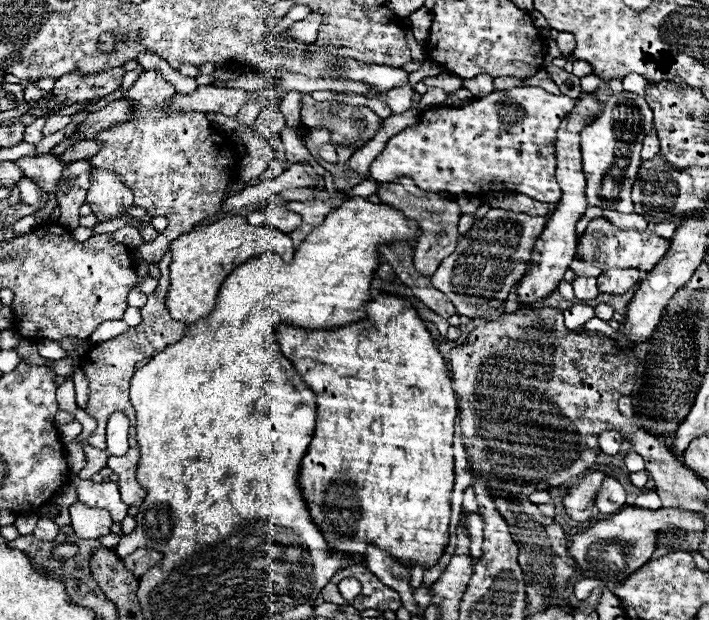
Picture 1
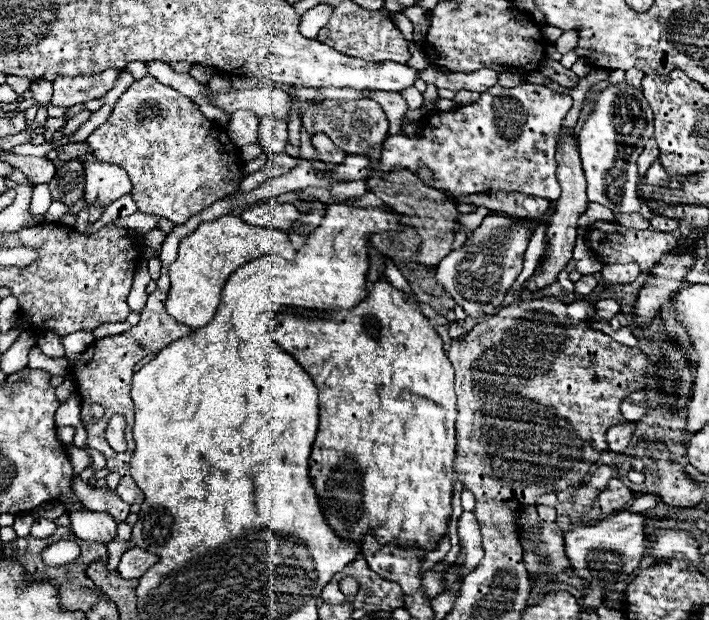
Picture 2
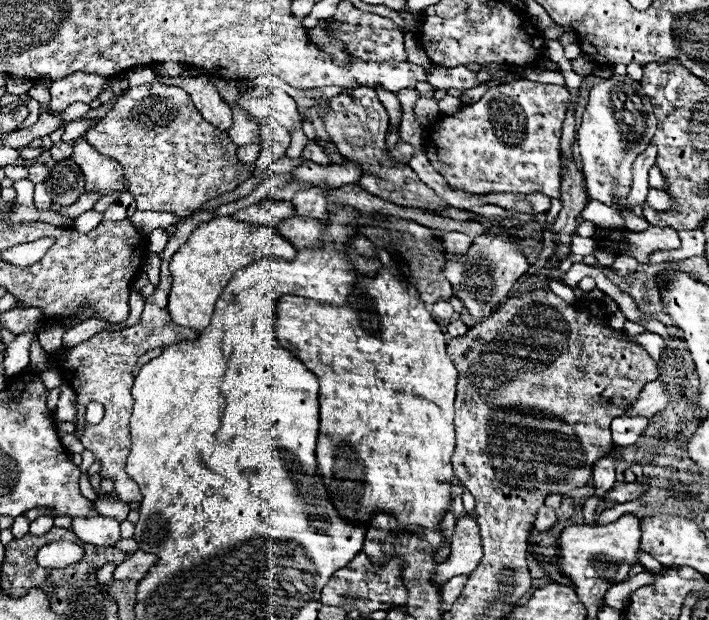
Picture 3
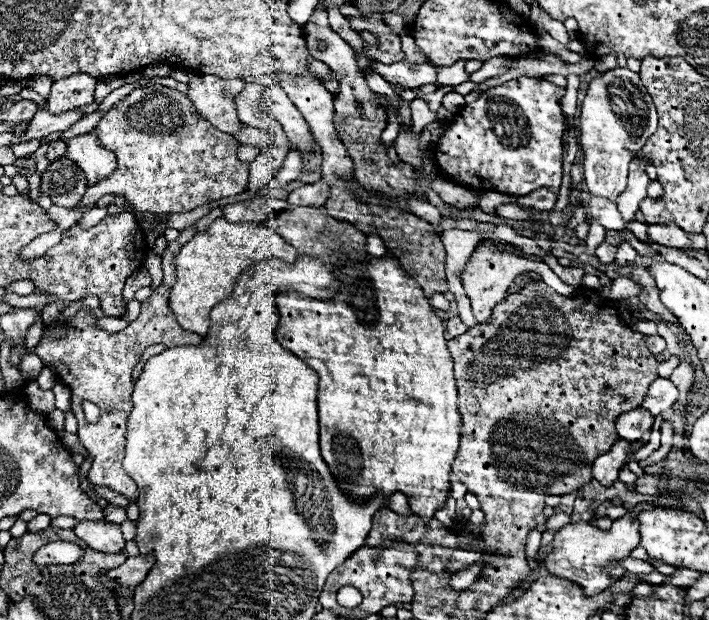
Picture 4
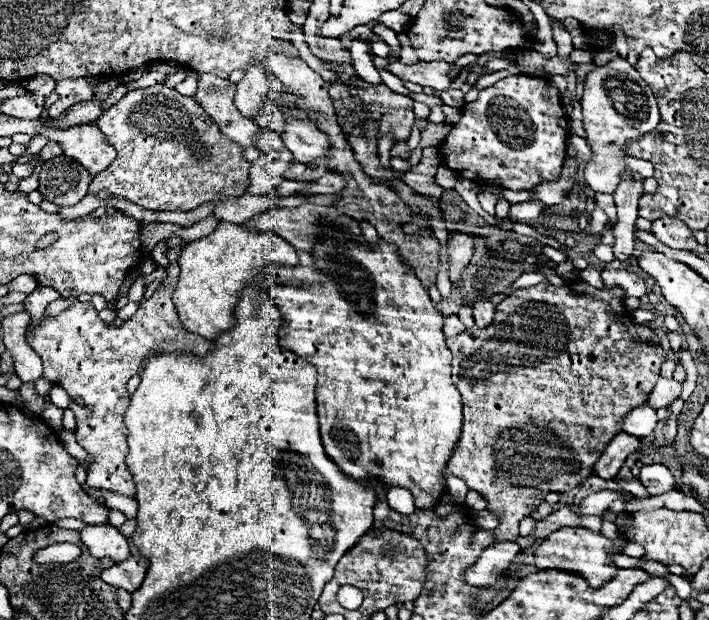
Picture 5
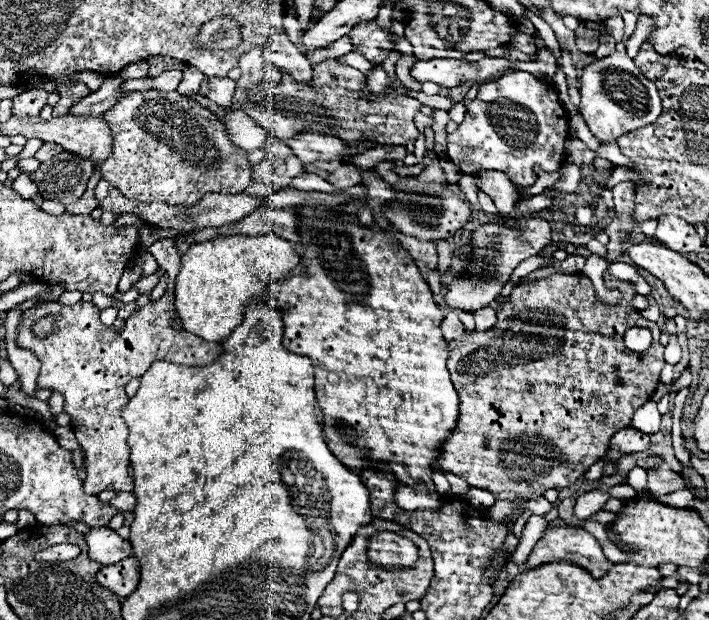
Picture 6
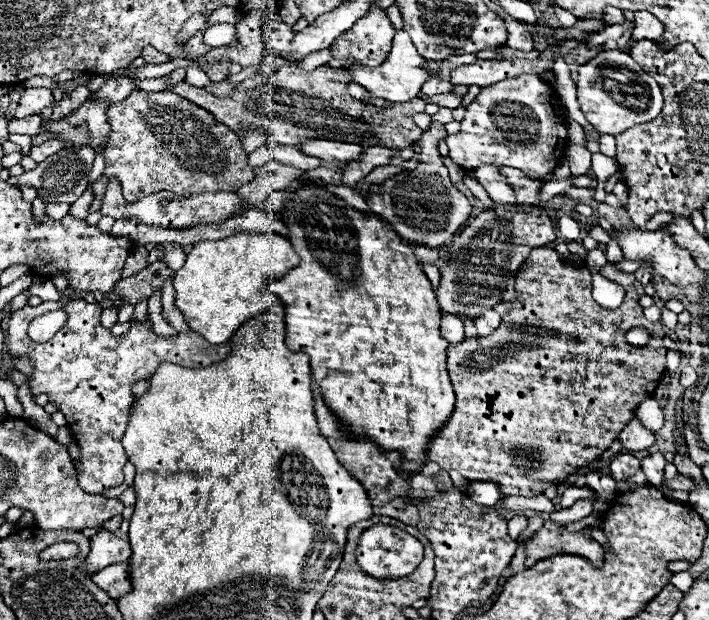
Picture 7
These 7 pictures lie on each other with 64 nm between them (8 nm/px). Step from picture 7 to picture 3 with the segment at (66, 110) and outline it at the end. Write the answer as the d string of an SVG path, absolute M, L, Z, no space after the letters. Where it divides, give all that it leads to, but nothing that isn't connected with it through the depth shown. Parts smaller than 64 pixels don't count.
M74 74L60 80L52 80L50 110L62 112L74 102L90 104L94 98L100 96L102 86L108 80L110 76L86 76L86 74Z

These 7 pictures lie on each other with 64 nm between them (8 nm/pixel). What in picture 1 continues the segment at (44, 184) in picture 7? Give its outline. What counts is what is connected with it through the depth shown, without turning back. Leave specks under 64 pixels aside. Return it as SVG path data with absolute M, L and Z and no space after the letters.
M78 160L74 164L68 164L62 176L62 182L56 186L56 198L60 204L60 224L64 228L76 228L78 226L78 208L86 202L86 192L90 188L90 176L92 176L92 164L86 160Z

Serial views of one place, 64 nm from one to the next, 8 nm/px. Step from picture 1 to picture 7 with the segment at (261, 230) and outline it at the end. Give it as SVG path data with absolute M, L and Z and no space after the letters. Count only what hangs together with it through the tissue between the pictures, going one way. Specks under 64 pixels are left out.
M242 232L224 240L198 242L186 256L184 268L174 276L176 308L192 332L198 332L210 344L224 344L248 318L270 308L284 308L274 292L270 292L268 282L298 264L300 256L294 252L290 240L272 232Z

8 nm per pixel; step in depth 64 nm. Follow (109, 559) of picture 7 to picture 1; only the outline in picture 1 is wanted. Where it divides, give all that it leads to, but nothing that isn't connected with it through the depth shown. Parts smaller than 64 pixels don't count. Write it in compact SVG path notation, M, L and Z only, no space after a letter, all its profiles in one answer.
M76 500L70 506L70 518L72 528L82 538L100 538L110 534L110 526L114 524L110 520L110 512L102 512L98 508L88 508L80 500Z

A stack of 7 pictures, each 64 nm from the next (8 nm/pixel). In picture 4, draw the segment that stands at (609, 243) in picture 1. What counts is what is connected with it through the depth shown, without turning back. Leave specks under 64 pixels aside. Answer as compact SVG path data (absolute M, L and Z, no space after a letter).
M654 224L648 226L648 240L662 244L666 248L678 248L684 250L690 246L688 234L682 232L676 224Z

